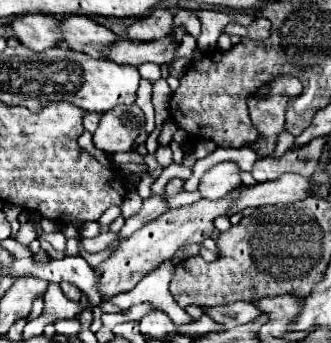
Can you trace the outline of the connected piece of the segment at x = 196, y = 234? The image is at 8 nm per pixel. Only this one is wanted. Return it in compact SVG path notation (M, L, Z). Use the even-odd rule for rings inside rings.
M236 188L218 200L201 198L191 205L168 210L160 218L144 224L130 238L120 240L118 248L110 254L110 258L96 268L98 278L100 278L100 294L102 296L114 296L114 294L120 294L120 292L128 292L148 272L152 272L156 266L174 258L178 248L188 246L188 244L204 242L208 238L208 234L212 234L212 230L214 230L214 218L226 215L239 195L240 190Z

